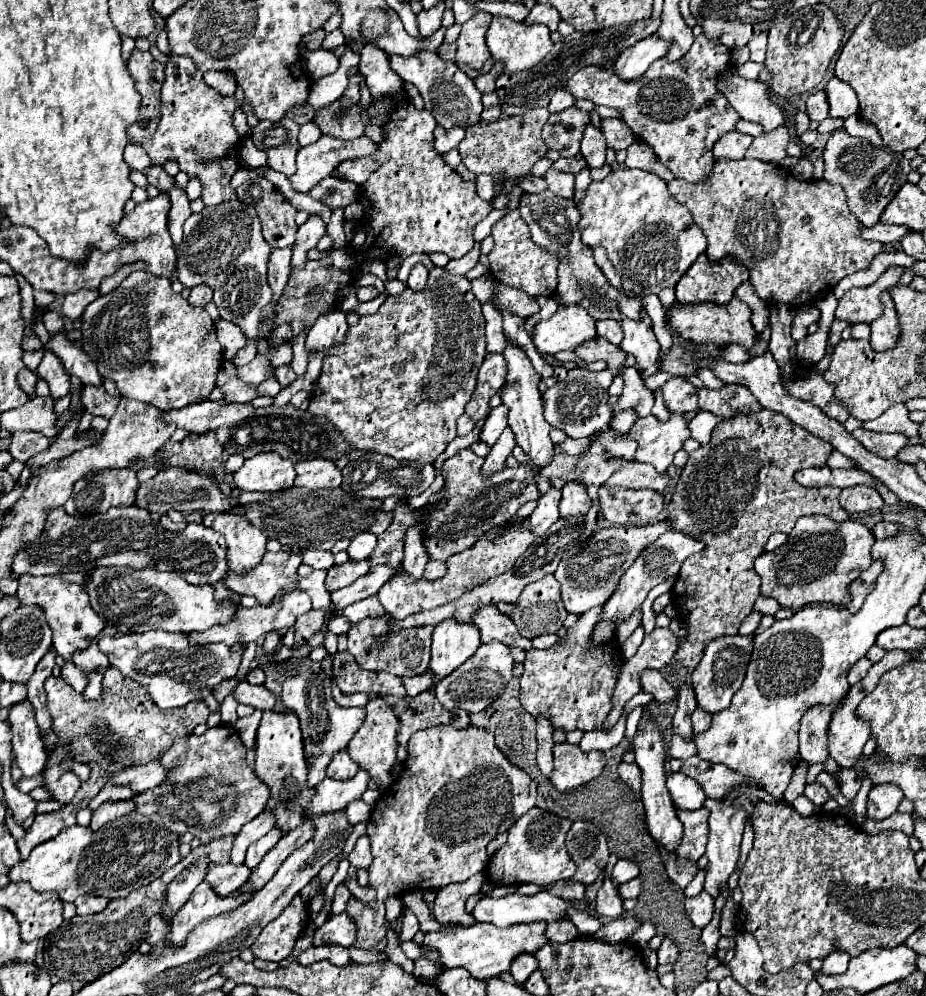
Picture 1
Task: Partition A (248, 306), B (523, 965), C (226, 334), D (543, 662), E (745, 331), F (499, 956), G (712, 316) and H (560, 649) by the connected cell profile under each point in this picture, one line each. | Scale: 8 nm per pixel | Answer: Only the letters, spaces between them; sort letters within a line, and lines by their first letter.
A
B
C
D H
E G
F

